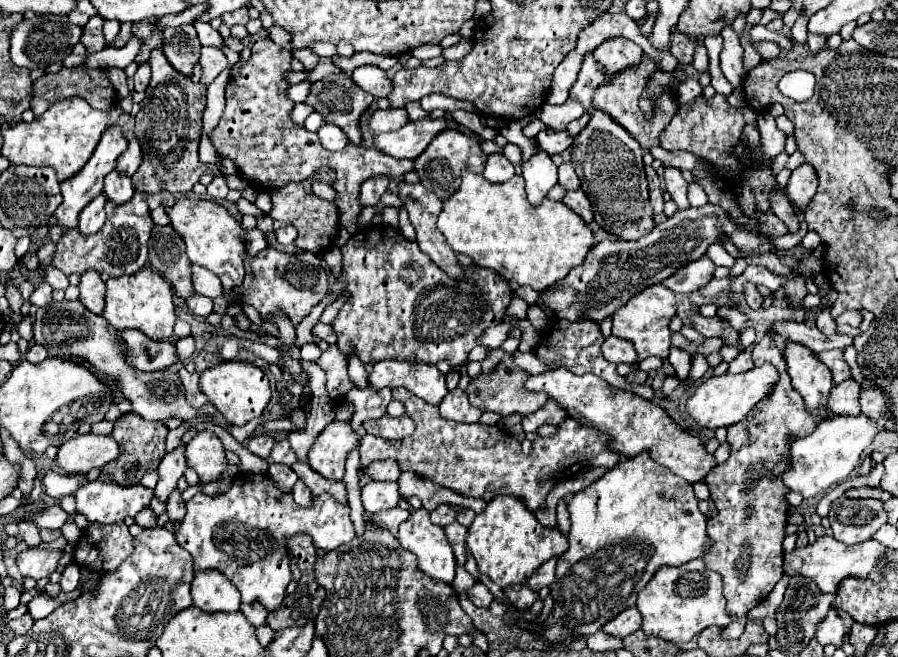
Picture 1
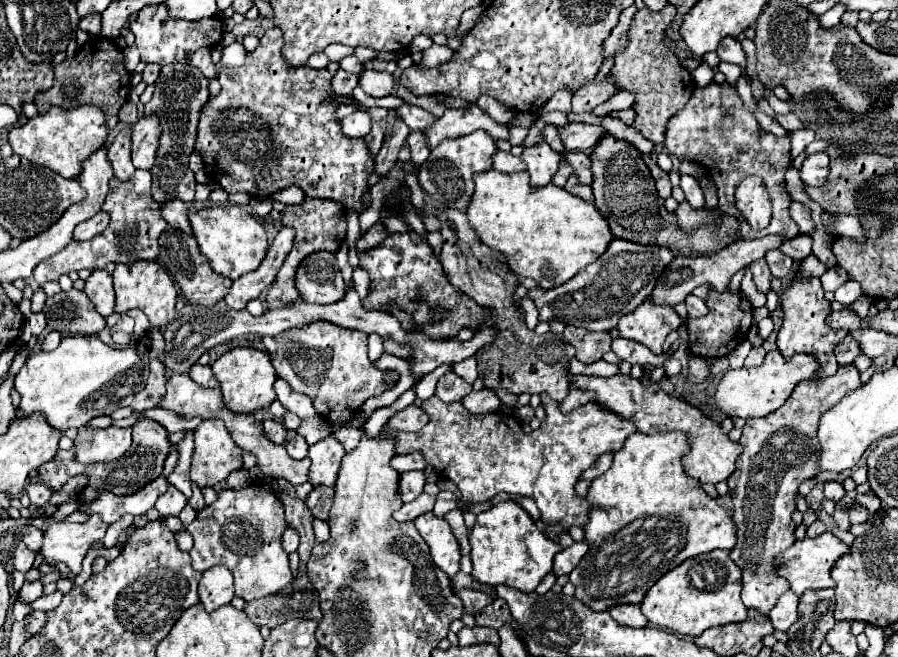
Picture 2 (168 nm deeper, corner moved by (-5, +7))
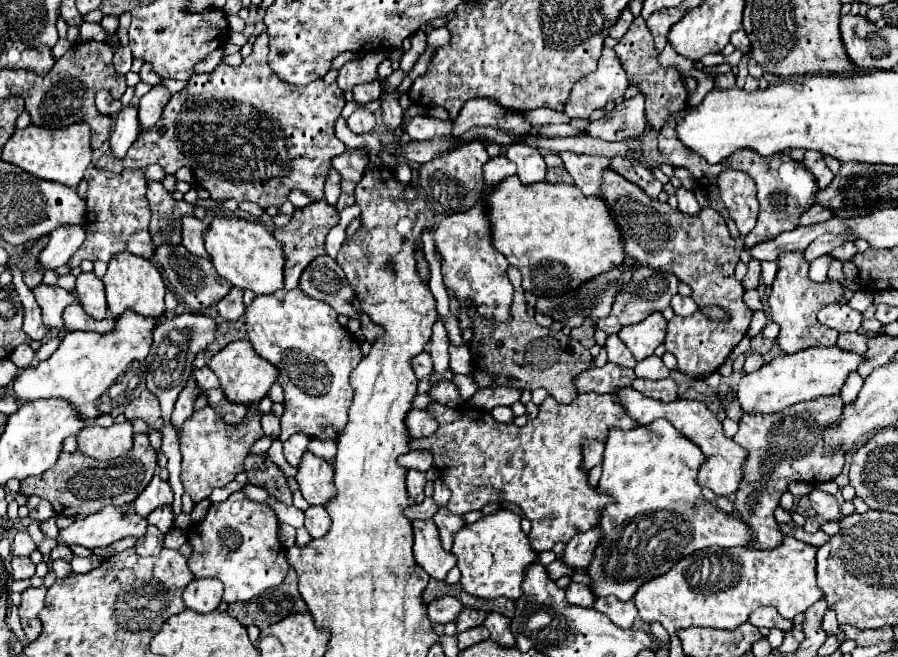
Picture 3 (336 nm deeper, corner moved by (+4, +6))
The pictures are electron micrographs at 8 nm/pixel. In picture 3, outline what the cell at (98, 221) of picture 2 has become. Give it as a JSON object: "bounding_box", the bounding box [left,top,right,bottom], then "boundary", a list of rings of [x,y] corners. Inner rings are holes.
{"bounding_box":[38,225,86,269],"boundary":[[[62,225],[62,229],[54,229],[54,233],[50,233],[50,243],[38,257],[40,263],[44,263],[46,269],[66,265],[68,259],[82,245],[84,237],[86,237],[84,225]]]}

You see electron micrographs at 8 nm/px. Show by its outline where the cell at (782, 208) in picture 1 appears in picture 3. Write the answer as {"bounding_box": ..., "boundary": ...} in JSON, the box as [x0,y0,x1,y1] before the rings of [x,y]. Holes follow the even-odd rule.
{"bounding_box":[800,205,832,225],"boundary":[[[812,205],[806,213],[802,213],[800,217],[800,225],[812,225],[812,223],[820,223],[820,221],[826,221],[832,217],[832,211],[822,207],[822,205]]]}

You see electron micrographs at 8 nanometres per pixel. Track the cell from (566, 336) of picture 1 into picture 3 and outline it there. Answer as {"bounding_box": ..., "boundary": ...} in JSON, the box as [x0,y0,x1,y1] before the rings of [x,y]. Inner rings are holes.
{"bounding_box":[570,321,596,349],"boundary":[[[588,321],[588,323],[572,329],[570,337],[574,337],[574,341],[578,341],[578,343],[582,343],[586,349],[590,349],[590,347],[596,345],[596,341],[594,341],[594,331],[596,331],[596,327]]]}

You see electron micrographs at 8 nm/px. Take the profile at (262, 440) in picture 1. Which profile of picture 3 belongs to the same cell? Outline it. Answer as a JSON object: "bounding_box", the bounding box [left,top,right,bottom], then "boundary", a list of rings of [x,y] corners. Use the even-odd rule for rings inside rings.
{"bounding_box":[262,413,280,439],"boundary":[[[266,413],[262,415],[262,431],[266,437],[272,437],[276,439],[280,435],[280,419],[274,417],[272,413]]]}

